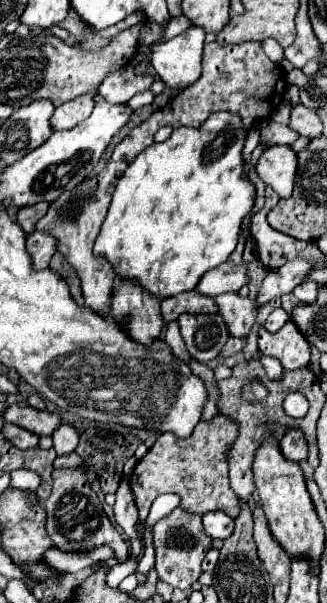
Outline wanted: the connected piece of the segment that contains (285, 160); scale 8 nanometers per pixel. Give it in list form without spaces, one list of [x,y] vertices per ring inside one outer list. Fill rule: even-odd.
[[[271,146],[267,148],[257,162],[259,178],[271,186],[281,198],[289,198],[295,186],[295,168],[297,152],[289,146]]]

